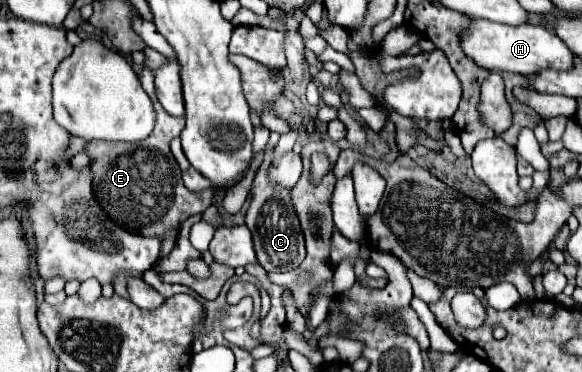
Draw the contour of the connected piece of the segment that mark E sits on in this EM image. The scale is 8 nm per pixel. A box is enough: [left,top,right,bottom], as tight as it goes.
[85,68,217,258]

